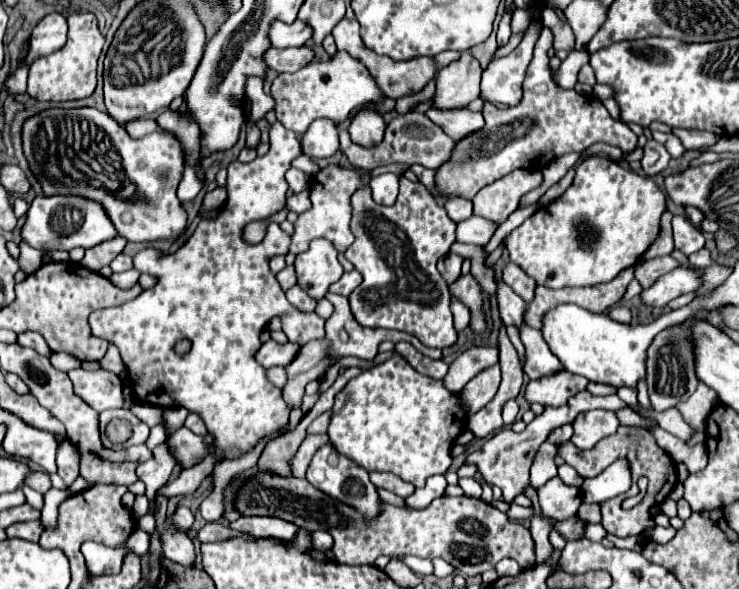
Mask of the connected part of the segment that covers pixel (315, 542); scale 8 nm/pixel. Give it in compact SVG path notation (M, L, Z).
M313 531L311 533L311 545L315 549L321 549L321 551L331 549L333 547L333 537L327 531Z

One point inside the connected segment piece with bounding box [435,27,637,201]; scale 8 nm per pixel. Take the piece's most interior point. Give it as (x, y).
(549, 121)

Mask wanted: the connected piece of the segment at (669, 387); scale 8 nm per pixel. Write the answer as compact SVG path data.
M707 311L695 313L683 323L677 323L661 333L655 335L649 353L647 353L647 385L649 385L649 399L653 409L669 409L679 401L687 401L691 393L697 389L699 379L695 373L695 343L691 339L691 329L697 321L707 321Z

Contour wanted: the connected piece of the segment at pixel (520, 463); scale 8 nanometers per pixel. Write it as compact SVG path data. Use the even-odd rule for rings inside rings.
M579 391L577 395L573 395L565 405L561 407L547 407L543 411L543 415L537 415L521 433L511 431L509 427L503 427L501 431L497 431L493 437L489 437L481 449L473 451L471 455L467 455L465 465L475 465L477 471L481 473L481 479L489 485L497 485L503 491L503 499L507 503L513 501L515 495L523 493L525 487L529 487L529 471L531 467L531 455L539 449L539 445L547 439L549 431L555 427L561 427L565 423L571 423L575 419L575 415L579 411L589 411L589 409L609 409L609 411L617 411L625 407L625 403L617 397L617 395L609 395L609 397L595 397L589 391Z

